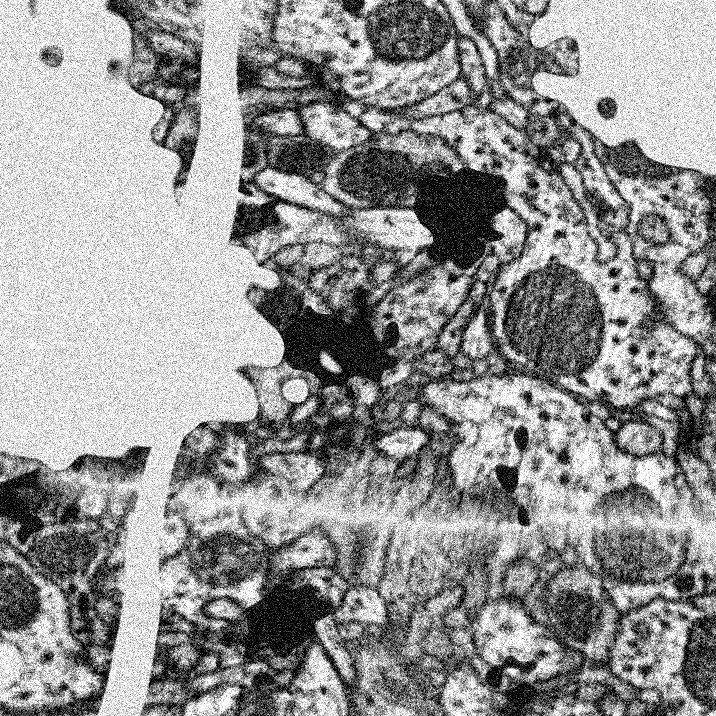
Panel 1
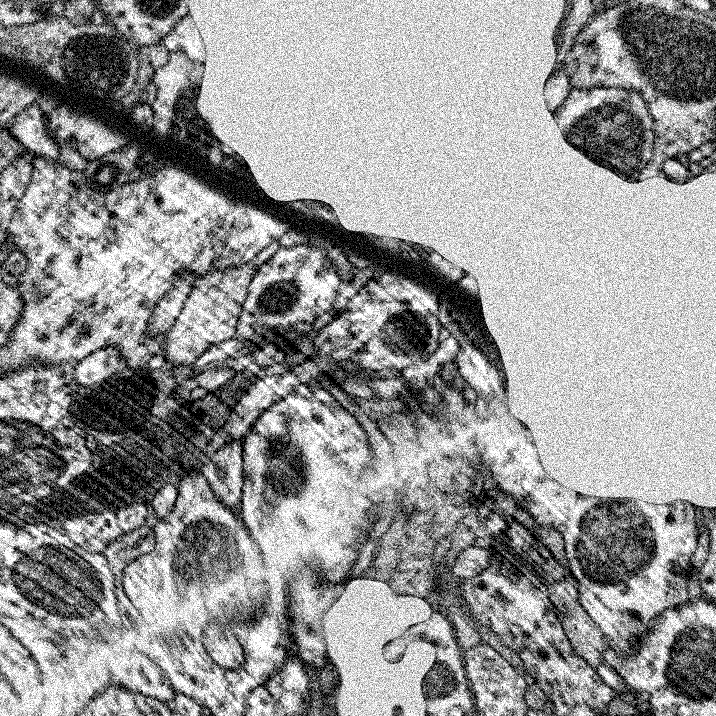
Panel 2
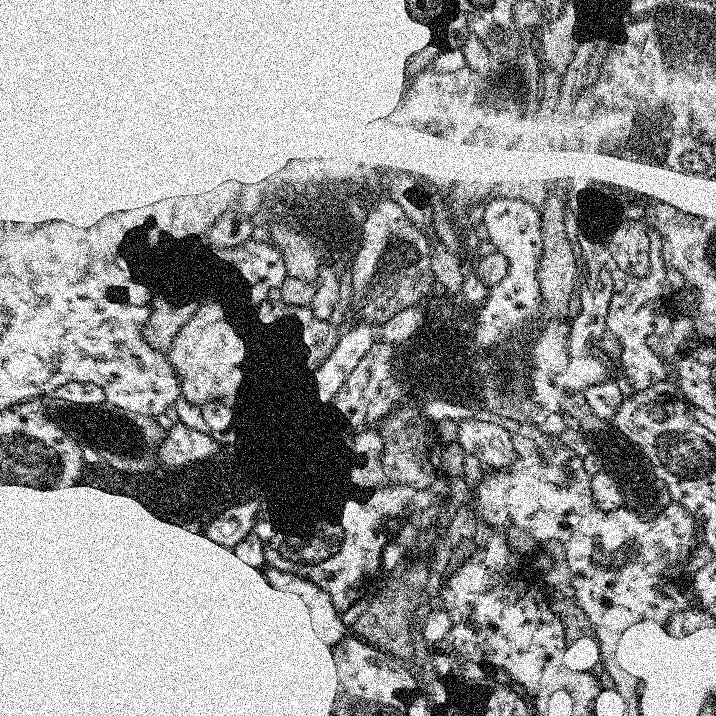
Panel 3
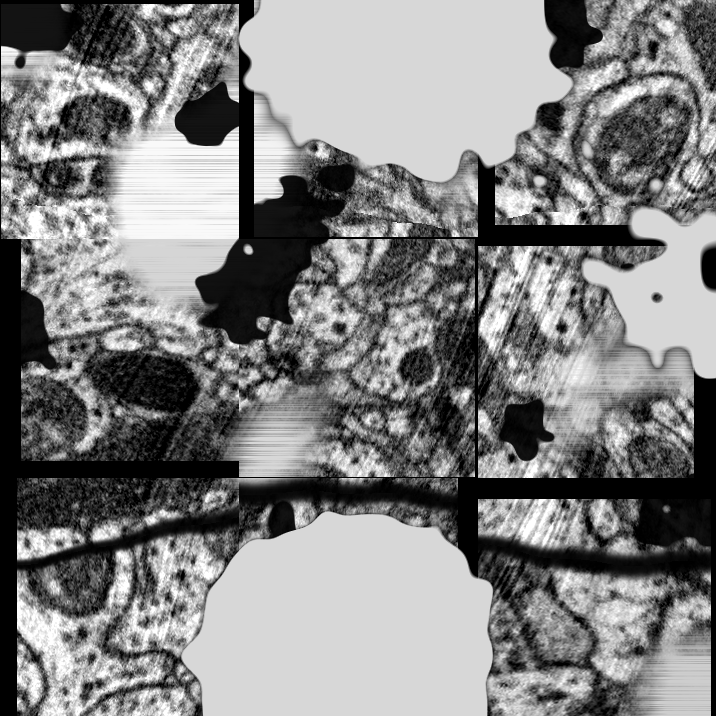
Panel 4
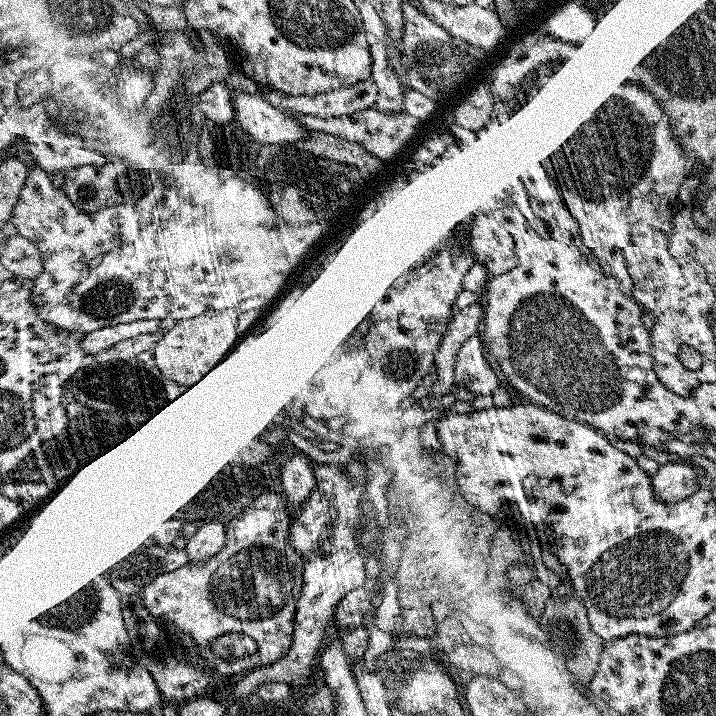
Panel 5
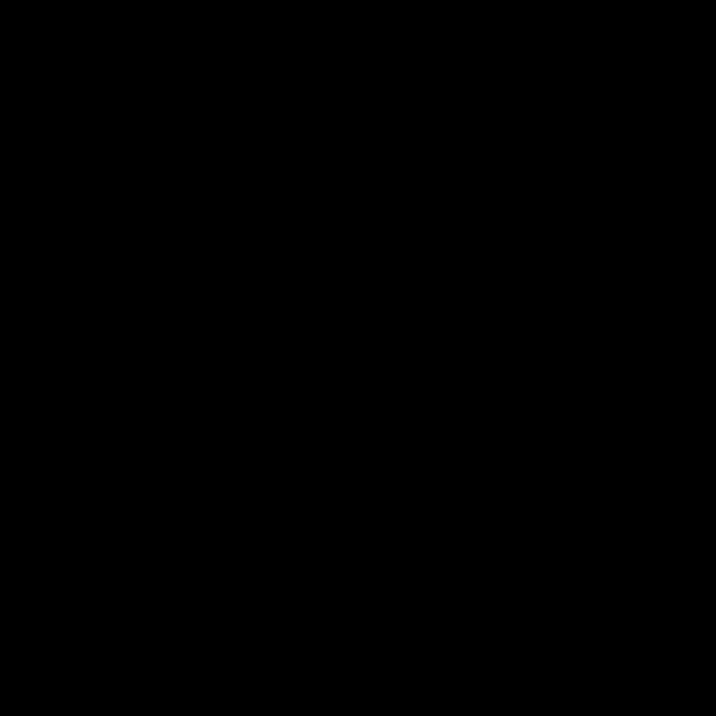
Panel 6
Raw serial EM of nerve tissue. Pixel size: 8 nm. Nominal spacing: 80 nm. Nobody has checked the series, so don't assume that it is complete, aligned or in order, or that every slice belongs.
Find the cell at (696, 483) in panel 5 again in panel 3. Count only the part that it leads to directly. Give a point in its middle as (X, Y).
(607, 491)

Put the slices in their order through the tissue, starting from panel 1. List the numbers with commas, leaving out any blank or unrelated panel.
1, 5, 2, 4, 3

